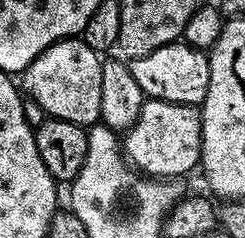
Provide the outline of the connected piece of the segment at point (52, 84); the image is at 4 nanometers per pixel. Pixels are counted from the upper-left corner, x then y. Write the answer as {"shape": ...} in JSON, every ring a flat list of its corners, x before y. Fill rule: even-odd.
{"shape":[[81,36,66,37,55,45,50,45,37,59,21,74,20,85,25,96,35,101,47,117,68,119,68,123,76,123,83,127,97,125,100,121,100,71,103,58,88,43,82,41]]}

